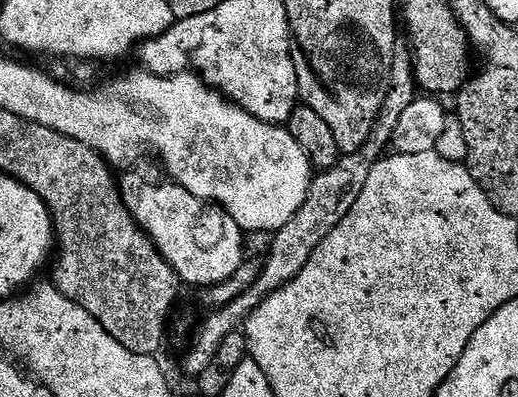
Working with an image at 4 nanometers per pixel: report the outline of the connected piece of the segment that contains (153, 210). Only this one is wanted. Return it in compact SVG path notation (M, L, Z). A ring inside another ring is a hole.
M139 171L128 172L131 174L122 178L123 201L133 219L147 232L157 251L161 251L173 271L179 274L184 286L219 284L243 265L245 234L220 205L197 199L197 195L189 195L189 191L176 181L146 181L135 172Z

